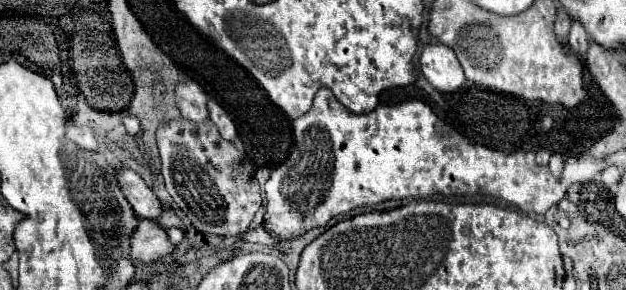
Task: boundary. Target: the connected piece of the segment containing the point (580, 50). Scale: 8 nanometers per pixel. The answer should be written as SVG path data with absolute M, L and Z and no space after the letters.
M572 23L570 35L568 35L568 45L574 51L574 55L578 55L578 57L586 55L586 51L588 51L588 33L584 33L582 25Z

